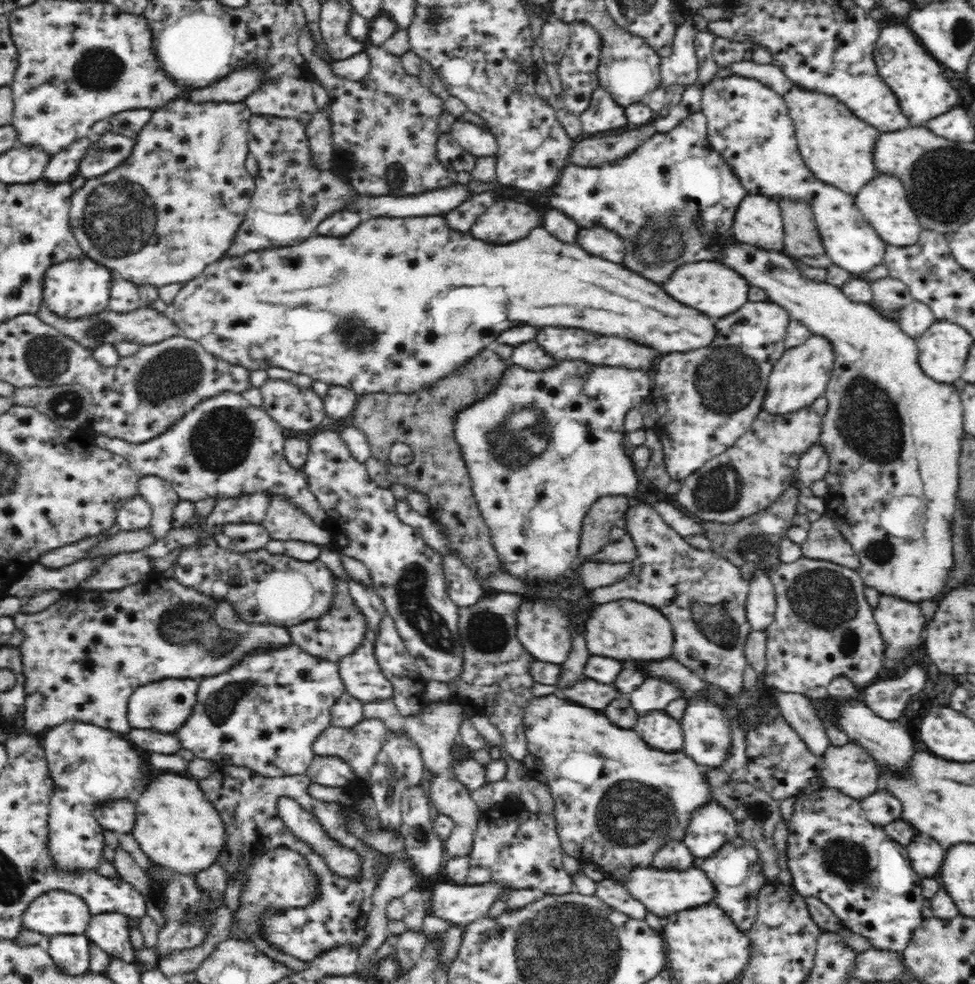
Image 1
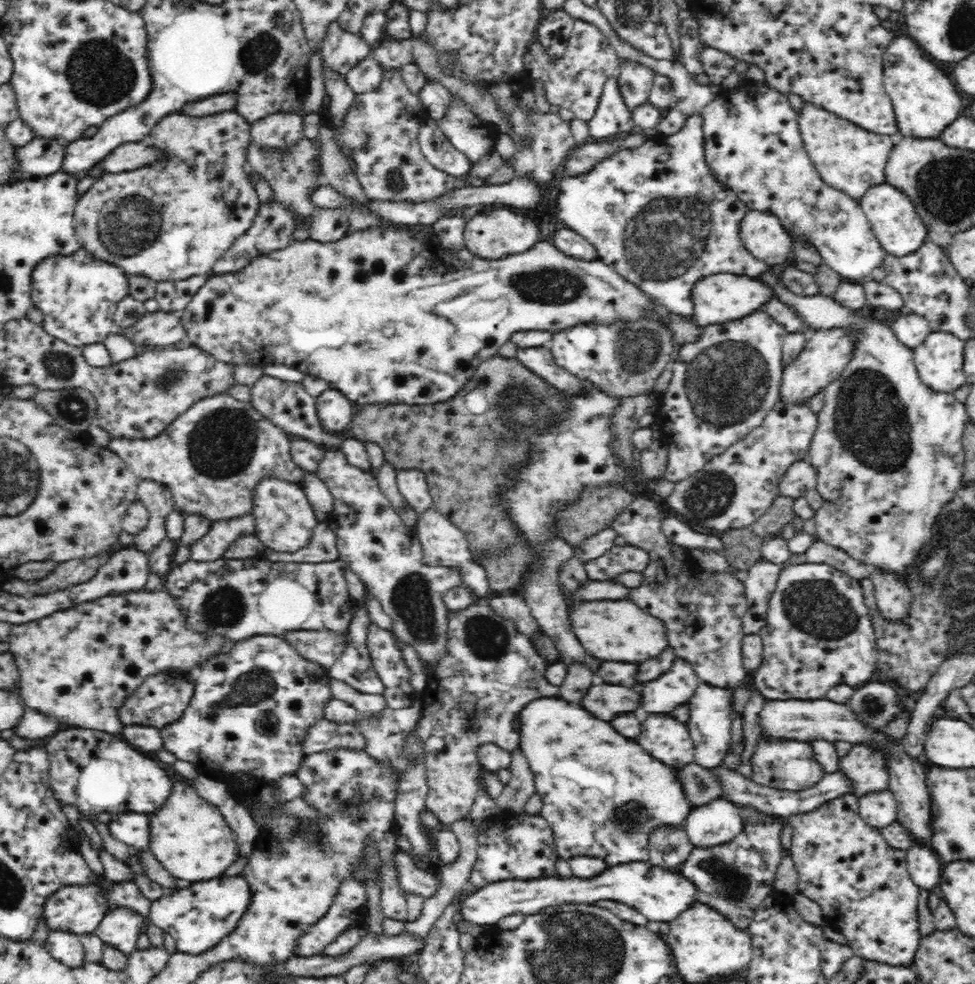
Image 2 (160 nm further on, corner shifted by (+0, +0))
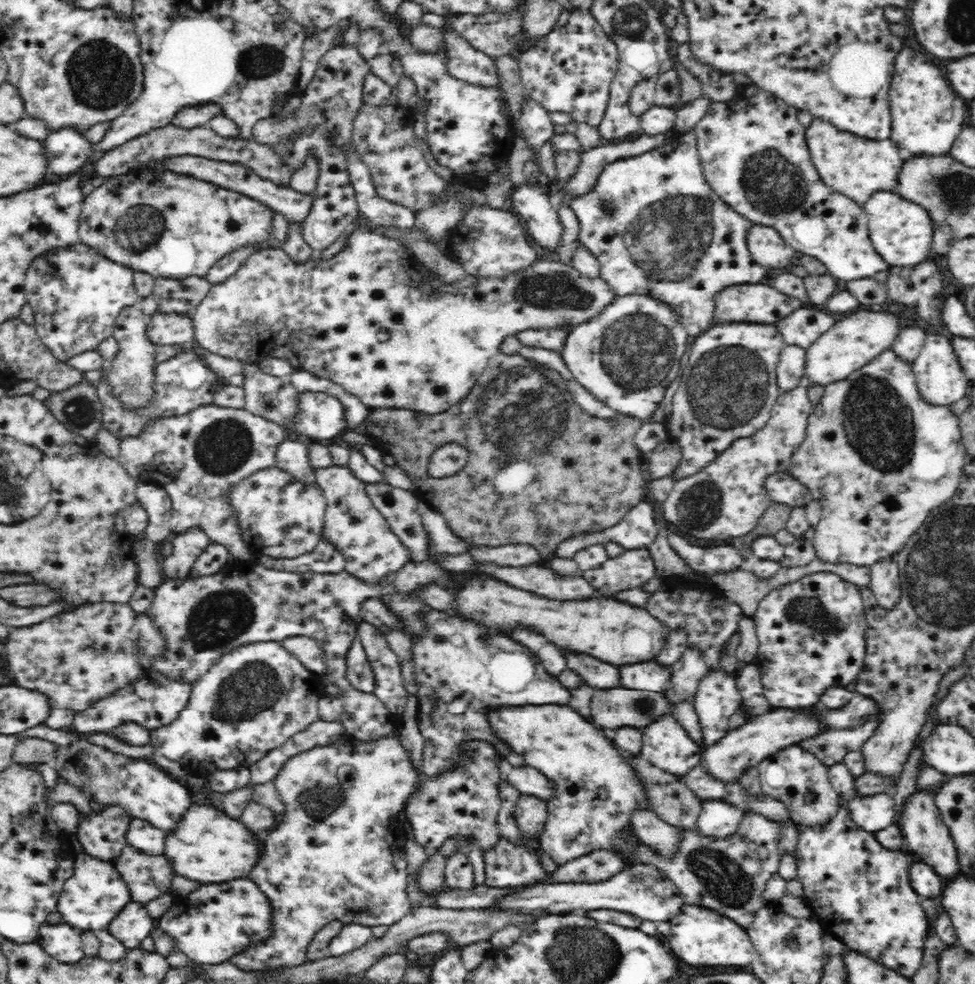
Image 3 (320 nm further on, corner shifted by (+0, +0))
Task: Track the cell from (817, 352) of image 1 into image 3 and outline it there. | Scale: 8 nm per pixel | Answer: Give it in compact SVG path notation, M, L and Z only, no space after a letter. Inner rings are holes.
M856 310L844 320L835 322L805 350L802 384L806 387L827 385L846 378L854 369L873 359L882 349L890 349L900 328L900 320L884 312Z

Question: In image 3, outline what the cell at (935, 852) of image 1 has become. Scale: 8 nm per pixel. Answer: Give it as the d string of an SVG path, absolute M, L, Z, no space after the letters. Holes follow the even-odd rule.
M912 858L909 866L909 879L912 888L919 894L920 898L939 899L944 885L942 875L938 874L934 867L915 858Z

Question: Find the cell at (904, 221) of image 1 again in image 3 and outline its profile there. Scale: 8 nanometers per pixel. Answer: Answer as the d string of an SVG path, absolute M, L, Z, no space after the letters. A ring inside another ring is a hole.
M882 189L868 197L863 209L867 214L867 225L874 248L888 262L888 266L912 266L929 255L933 227L922 206L914 204L913 200L906 200L906 197L900 196L896 191Z

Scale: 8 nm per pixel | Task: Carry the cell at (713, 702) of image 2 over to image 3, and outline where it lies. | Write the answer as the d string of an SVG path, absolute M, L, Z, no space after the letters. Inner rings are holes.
M726 672L706 674L691 701L701 724L702 750L716 744L728 732L730 716L742 708L735 676Z

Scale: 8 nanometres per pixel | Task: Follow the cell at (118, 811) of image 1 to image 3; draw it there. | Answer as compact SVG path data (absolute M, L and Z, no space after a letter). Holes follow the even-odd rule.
M132 817L123 832L123 838L132 848L158 856L163 854L163 834L164 831L152 823Z

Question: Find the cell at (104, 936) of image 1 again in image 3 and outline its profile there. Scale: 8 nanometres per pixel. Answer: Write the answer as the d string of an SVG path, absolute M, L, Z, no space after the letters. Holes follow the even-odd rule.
M130 900L124 908L107 924L107 934L119 940L128 950L140 946L150 931L156 928L152 918L142 903Z

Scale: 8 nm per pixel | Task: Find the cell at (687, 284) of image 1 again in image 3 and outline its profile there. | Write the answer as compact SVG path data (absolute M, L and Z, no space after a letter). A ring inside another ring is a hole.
M769 281L756 284L742 283L726 285L713 294L714 320L712 324L733 323L738 321L752 321L754 323L775 323L792 314L796 307L802 306L797 298L786 296L786 293L778 291Z

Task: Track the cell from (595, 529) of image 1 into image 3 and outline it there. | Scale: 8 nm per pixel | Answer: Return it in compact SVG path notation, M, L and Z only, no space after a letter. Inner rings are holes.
M500 352L489 360L484 372L477 378L476 384L470 389L470 392L445 411L426 414L405 408L370 408L359 431L370 439L375 446L395 458L396 466L402 467L417 482L419 490L414 493L414 496L438 509L446 517L446 521L454 529L454 532L464 537L471 546L526 544L536 549L536 552L540 555L539 562L536 565L542 568L550 568L550 560L557 558L559 545L571 540L572 537L600 532L600 530L606 530L606 528L618 524L618 520L622 520L622 516L628 512L628 509L642 501L642 498L647 494L646 482L643 473L639 470L639 448L633 439L638 429L642 428L645 422L646 420L642 419L642 417L622 413L617 413L615 417L592 416L582 410L572 398L572 394L568 392L562 376L558 372L548 370L548 368L544 368L544 366L540 366L540 364L536 364L536 362L532 362L532 360L528 360L519 354L508 355ZM448 443L459 444L467 450L466 464L453 475L430 477L427 468L432 454L440 446Z

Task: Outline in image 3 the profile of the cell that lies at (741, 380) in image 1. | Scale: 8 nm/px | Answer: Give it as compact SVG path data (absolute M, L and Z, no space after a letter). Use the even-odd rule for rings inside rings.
M752 321L712 324L691 338L687 345L688 362L681 367L680 384L672 400L672 414L668 415L664 424L668 439L680 446L681 459L671 474L674 480L697 474L730 448L734 440L752 435L768 422L773 406L783 393L777 383L775 368L784 345L776 323Z

